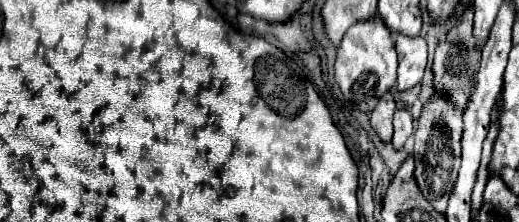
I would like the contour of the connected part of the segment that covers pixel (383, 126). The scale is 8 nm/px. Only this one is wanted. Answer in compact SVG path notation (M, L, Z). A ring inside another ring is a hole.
M389 91L385 93L385 97L381 97L377 107L371 111L371 127L385 143L389 143L393 137L393 125L391 125L393 113L395 113L395 99L393 93Z

